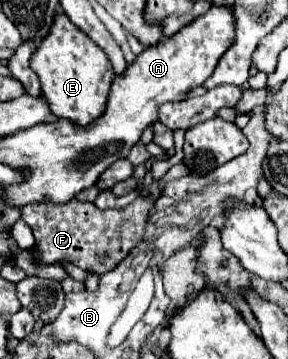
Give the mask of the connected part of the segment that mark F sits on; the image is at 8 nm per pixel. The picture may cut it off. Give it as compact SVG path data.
M136 197L136 201L124 209L98 209L94 203L82 203L78 199L62 203L62 207L54 207L54 203L32 203L30 207L22 207L22 221L32 229L36 237L38 257L44 263L68 261L82 267L84 271L102 275L112 267L116 267L130 253L130 247L136 247L142 241L146 227L146 213L150 211L150 205L154 205L154 201L144 201L142 197Z

